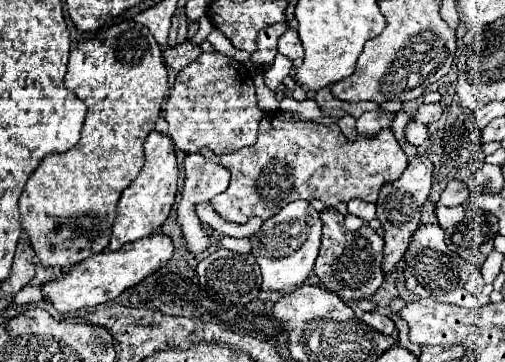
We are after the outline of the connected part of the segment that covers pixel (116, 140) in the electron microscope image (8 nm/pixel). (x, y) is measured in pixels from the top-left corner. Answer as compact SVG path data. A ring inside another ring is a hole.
M124 20L108 26L106 30L98 30L92 40L78 44L70 52L64 84L88 106L82 138L64 154L48 154L28 178L28 184L20 196L22 230L28 236L40 264L50 268L74 266L108 246L120 194L144 166L142 144L154 130L162 100L168 90L168 72L162 60L162 50L148 28L134 20Z

